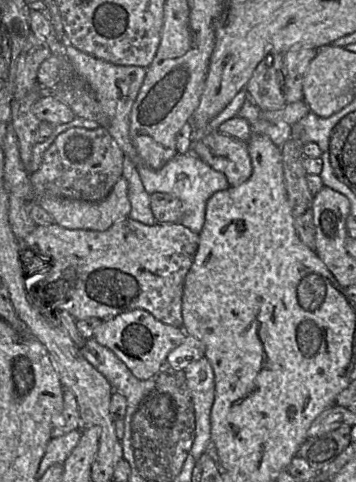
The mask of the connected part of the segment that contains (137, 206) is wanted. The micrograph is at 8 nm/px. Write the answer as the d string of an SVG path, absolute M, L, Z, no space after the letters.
M127 156L123 161L122 175L128 182L128 198L131 203L128 217L146 225L158 224L150 207L150 194L145 190L136 167Z

